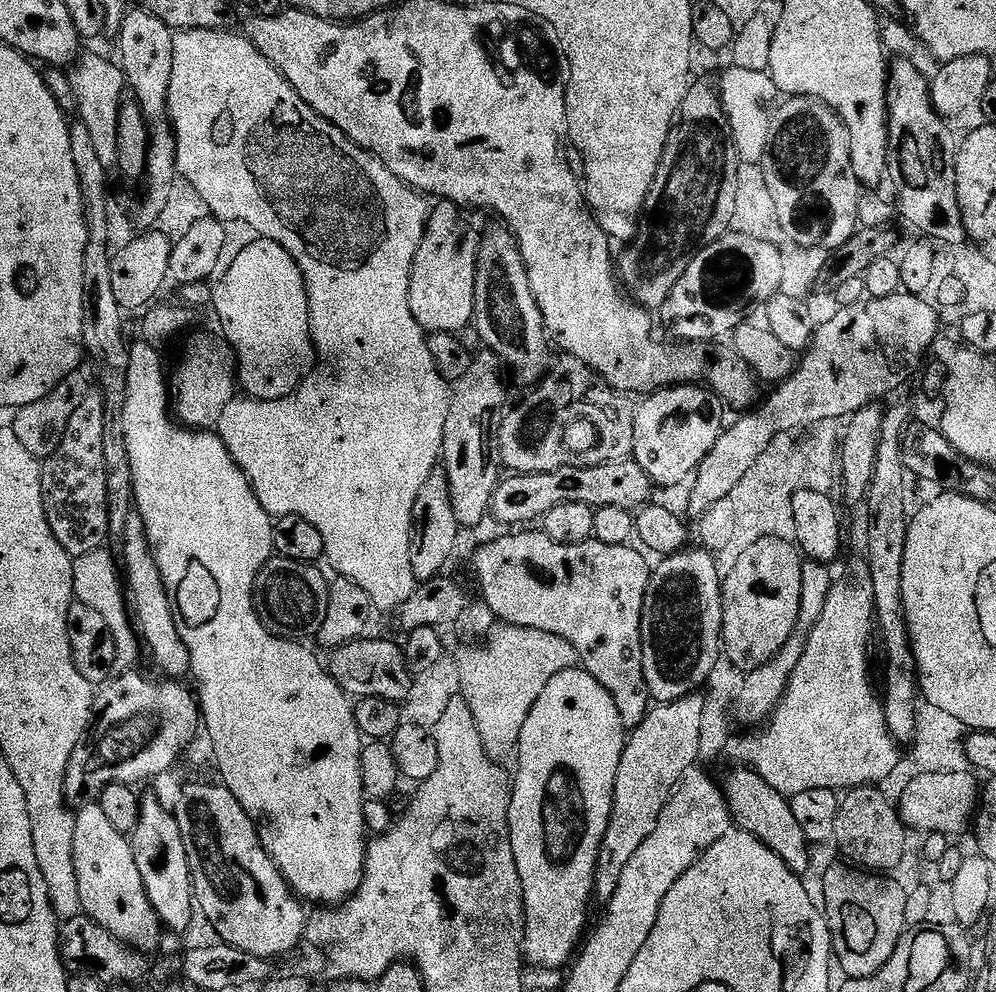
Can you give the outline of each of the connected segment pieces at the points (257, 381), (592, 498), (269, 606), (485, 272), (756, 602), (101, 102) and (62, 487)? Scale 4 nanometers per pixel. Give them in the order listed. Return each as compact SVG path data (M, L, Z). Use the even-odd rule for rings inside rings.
M263 238L253 241L253 244L246 245L233 258L228 269L223 269L224 277L222 272L219 277L220 284L215 285L214 311L216 310L216 316L224 327L223 337L236 352L239 387L243 391L245 388L253 396L251 399L256 402L281 400L300 387L301 380L314 360L308 291L294 258L290 258L290 254L286 254L286 250L282 250L278 242Z
M635 459L617 460L614 464L599 464L589 468L559 468L553 472L535 472L533 476L521 476L519 474L509 475L501 479L496 485L496 492L492 495L491 515L496 515L500 524L520 524L516 526L528 526L531 520L539 521L554 506L562 506L562 502L582 502L591 508L605 508L606 506L618 506L629 510L639 510L649 503L648 495L654 491L654 485L640 467Z
M276 556L266 562L266 566L258 574L256 579L256 613L266 626L266 630L273 636L281 636L283 640L295 640L308 642L308 639L319 637L322 630L322 622L326 622L326 606L328 605L329 577L324 577L319 572L319 567L311 564L299 564L293 560L287 560L284 556Z
M499 227L488 228L480 236L474 329L484 339L485 346L497 352L522 379L536 382L548 375L554 363L554 348L548 327L544 325L542 310L538 310L516 237L507 227Z
M767 534L733 562L722 580L724 631L722 652L740 674L766 666L798 632L805 561L791 539Z
M81 55L71 69L70 77L72 79L74 94L77 96L77 111L79 123L86 126L86 130L90 130L90 138L94 142L94 147L98 154L98 158L102 162L102 166L106 166L112 170L116 168L116 131L118 130L118 118L120 117L120 105L122 97L120 95L126 92L126 81L124 73L119 63L107 60L104 56L88 56Z
M85 391L82 402L70 414L70 426L54 455L40 469L44 487L44 509L58 546L70 557L101 551L108 535L106 502L106 462L102 460L102 440L106 438L104 393Z

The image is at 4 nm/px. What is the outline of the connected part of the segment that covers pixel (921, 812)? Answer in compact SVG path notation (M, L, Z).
M971 771L962 773L922 774L912 776L898 799L900 819L909 829L917 828L920 834L937 832L955 838L959 832L969 831L978 811L977 777Z

